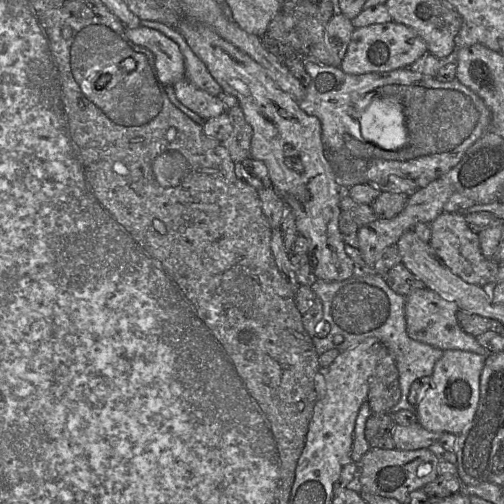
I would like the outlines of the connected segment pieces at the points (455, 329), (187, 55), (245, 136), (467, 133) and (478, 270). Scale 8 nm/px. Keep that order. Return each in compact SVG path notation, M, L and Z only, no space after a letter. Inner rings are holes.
M426 287L413 291L405 297L405 300L406 330L411 339L442 351L461 350L484 356L489 355L490 352L483 348L475 337L464 332L458 324L457 313L460 309L454 302L448 301Z
M140 20L140 25L161 32L179 46L184 57L185 79L195 87L213 96L218 96L221 93L221 86L210 74L203 61L193 52L184 37L174 27L168 27L163 23L151 20Z
M240 106L227 108L226 112L232 121L233 130L221 144L233 162L241 163L251 157L252 127Z
M303 59L303 63L311 81L306 87L304 99L298 102L300 108L308 115L315 116L320 120L322 142L325 148L336 150L337 153L347 153L354 158L375 160L379 171L384 172L380 173L380 178L371 178L363 182L377 182L375 185L379 189L380 182L390 175L413 180L419 187L425 187L455 167L466 151L483 136L491 121L490 111L484 101L457 79L450 82L439 82L432 76L407 69L347 74L338 66L321 64L315 59ZM374 97L395 100L401 106L407 130L407 141L402 148L385 150L362 137L359 118Z
M442 212L430 223L430 246L436 256L458 277L469 284L480 287L491 287L499 266L492 260L486 259L480 249L478 235L467 225L464 215L460 213Z

